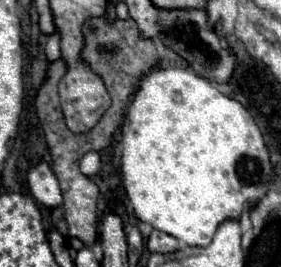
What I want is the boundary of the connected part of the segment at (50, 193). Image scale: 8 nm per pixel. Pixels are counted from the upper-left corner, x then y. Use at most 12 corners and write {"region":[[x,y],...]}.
{"region":[[46,163],[28,173],[30,193],[48,209],[62,205],[58,179]]}

